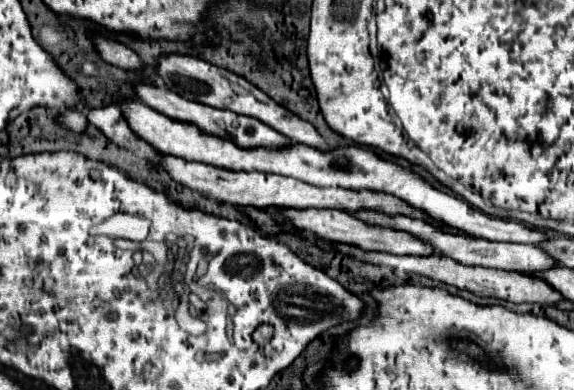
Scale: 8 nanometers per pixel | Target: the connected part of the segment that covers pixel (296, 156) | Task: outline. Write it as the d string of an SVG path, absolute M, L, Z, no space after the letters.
M128 99L128 101L122 101L120 105L124 111L124 117L128 119L130 129L138 137L146 139L158 151L182 157L186 161L200 161L200 163L208 163L208 165L224 167L224 169L232 169L232 171L276 173L276 175L294 177L294 179L300 179L300 181L306 181L306 183L312 183L318 187L346 187L346 189L356 189L356 191L360 191L360 189L386 191L390 195L396 195L396 197L408 201L414 207L424 209L434 219L440 219L440 221L444 221L456 229L462 229L474 237L482 237L482 239L490 239L490 241L508 241L508 243L534 241L528 245L536 245L536 247L542 247L542 243L548 241L548 237L542 231L532 229L532 227L518 223L518 221L508 221L508 219L498 219L498 217L486 215L486 213L470 207L462 199L456 199L452 195L436 191L434 187L430 187L426 181L422 181L412 171L406 171L390 161L382 161L372 151L362 149L362 147L338 147L330 153L322 153L322 151L314 151L314 147L292 143L290 147L286 147L286 151L266 151L266 149L242 151L242 149L234 147L234 143L230 143L228 139L210 137L210 135L204 135L202 131L198 131L198 127L194 127L194 125L166 119L164 115L150 109L142 101Z

